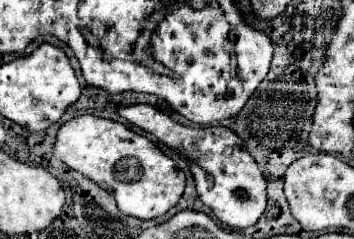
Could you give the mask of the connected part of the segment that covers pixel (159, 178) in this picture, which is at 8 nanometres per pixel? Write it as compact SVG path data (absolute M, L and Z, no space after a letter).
M76 116L64 122L56 136L54 154L100 188L112 192L120 212L140 220L166 214L176 206L186 186L186 174L152 140L120 122L98 116Z

